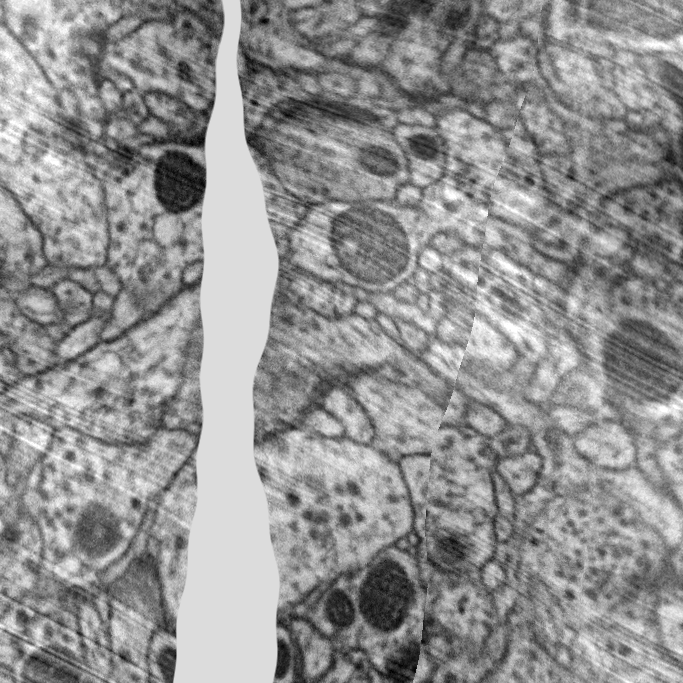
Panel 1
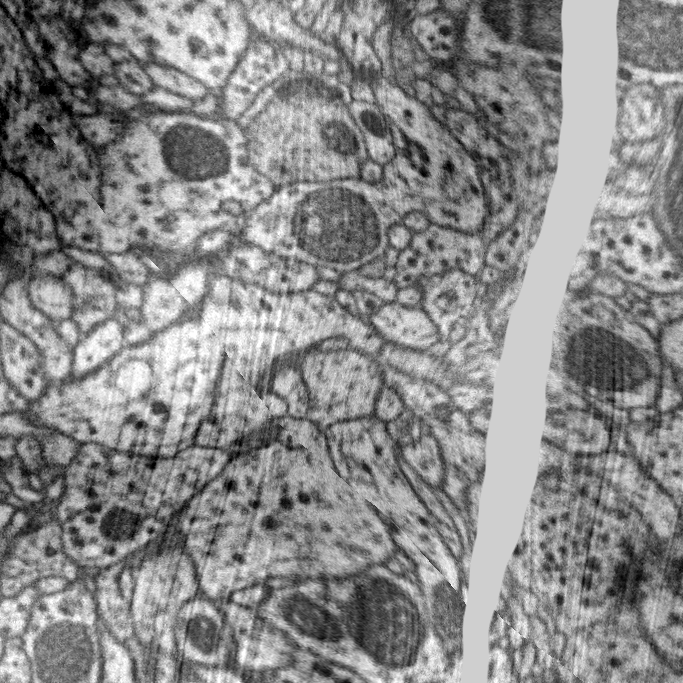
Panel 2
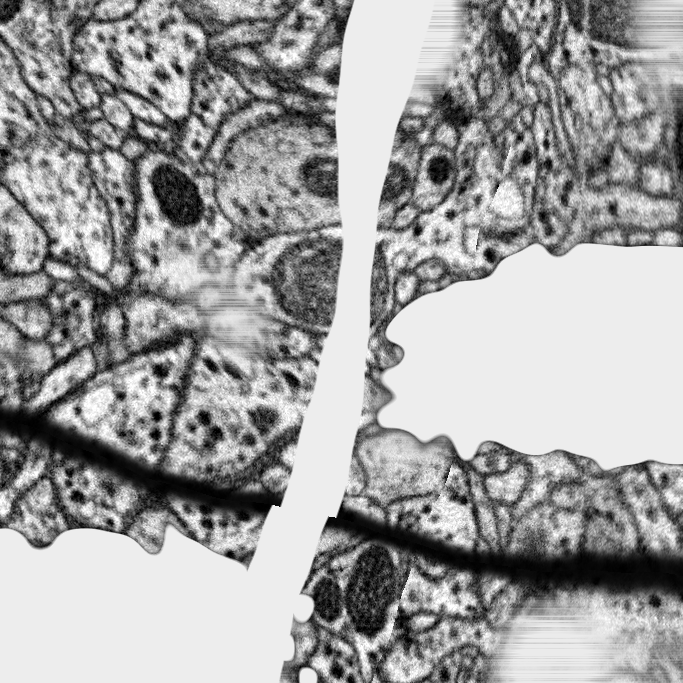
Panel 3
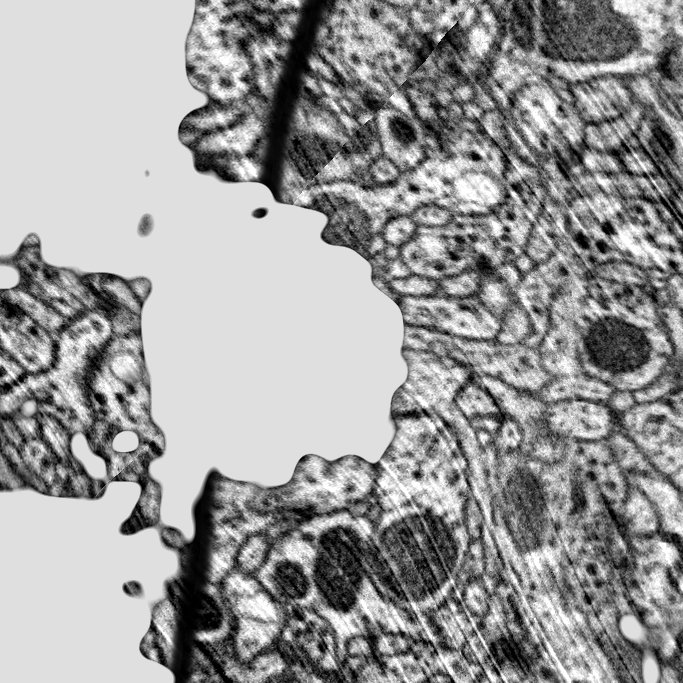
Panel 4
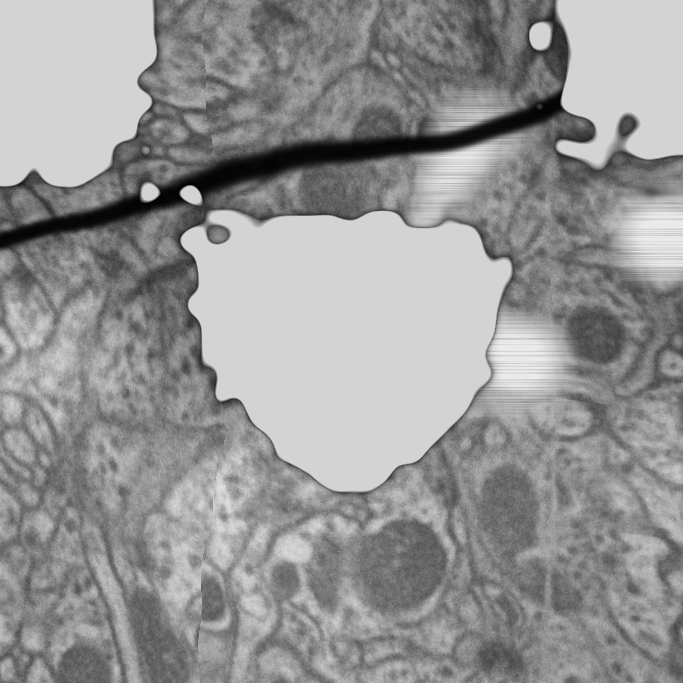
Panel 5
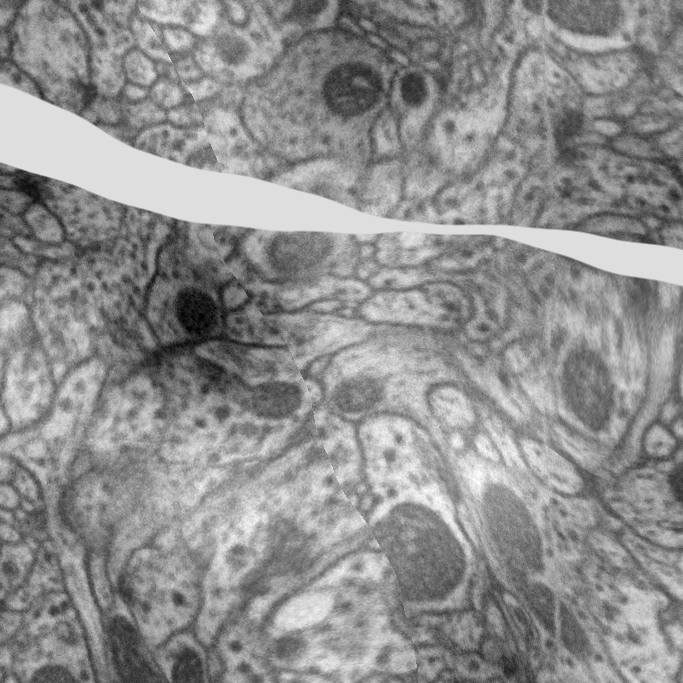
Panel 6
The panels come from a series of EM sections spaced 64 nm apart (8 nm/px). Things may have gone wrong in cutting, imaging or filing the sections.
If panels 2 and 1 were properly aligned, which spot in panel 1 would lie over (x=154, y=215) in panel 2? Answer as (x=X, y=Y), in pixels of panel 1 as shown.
(x=150, y=251)

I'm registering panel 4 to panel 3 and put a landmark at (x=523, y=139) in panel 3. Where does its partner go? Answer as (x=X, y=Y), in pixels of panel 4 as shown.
(x=478, y=143)

